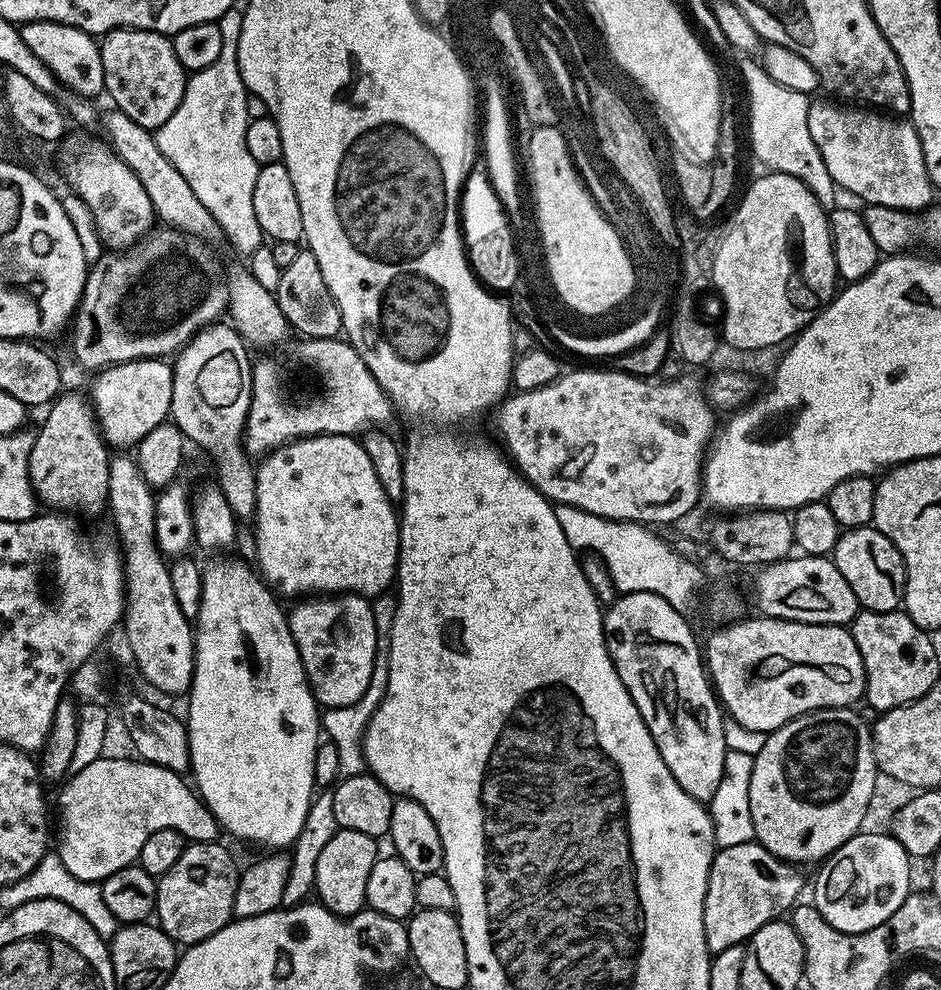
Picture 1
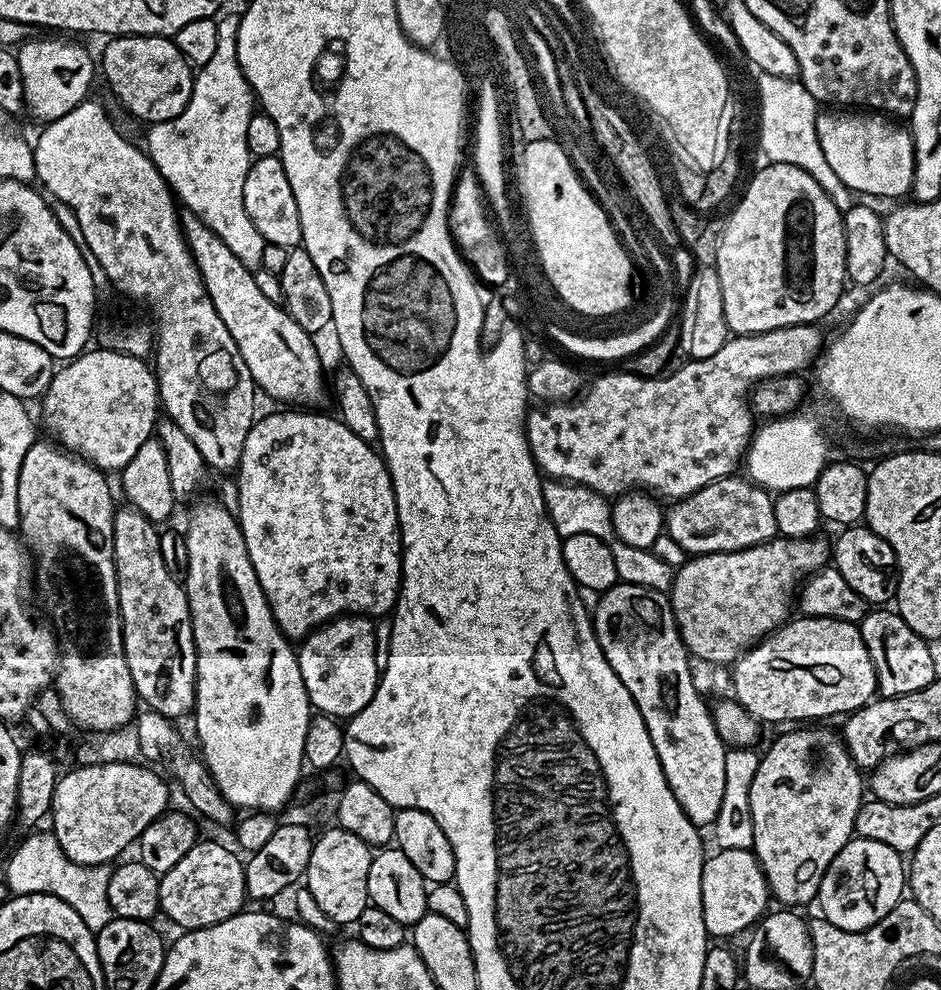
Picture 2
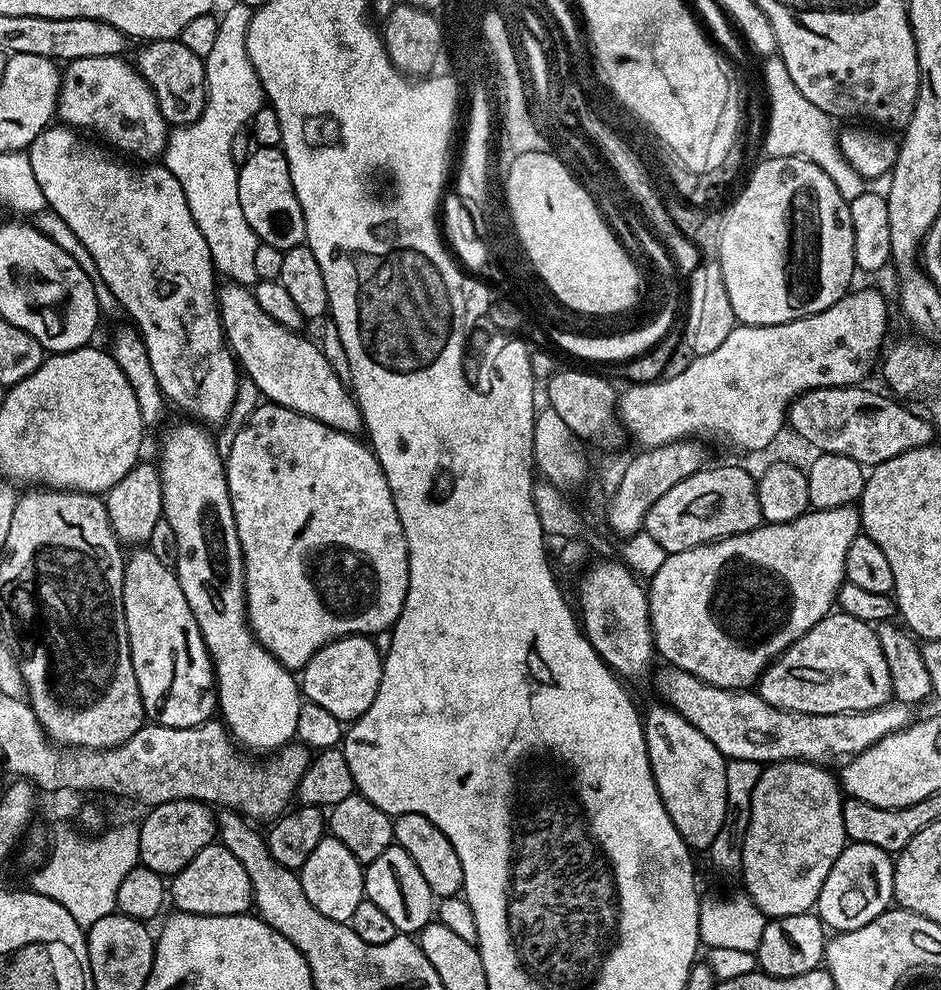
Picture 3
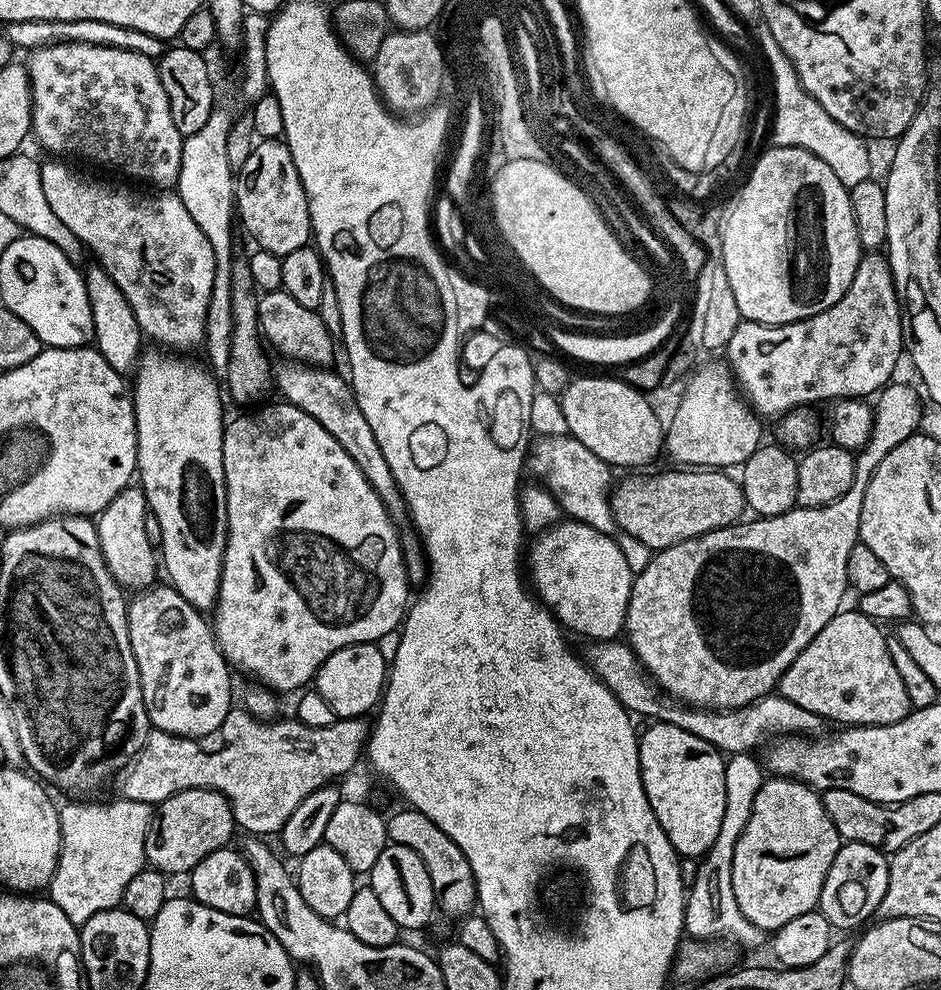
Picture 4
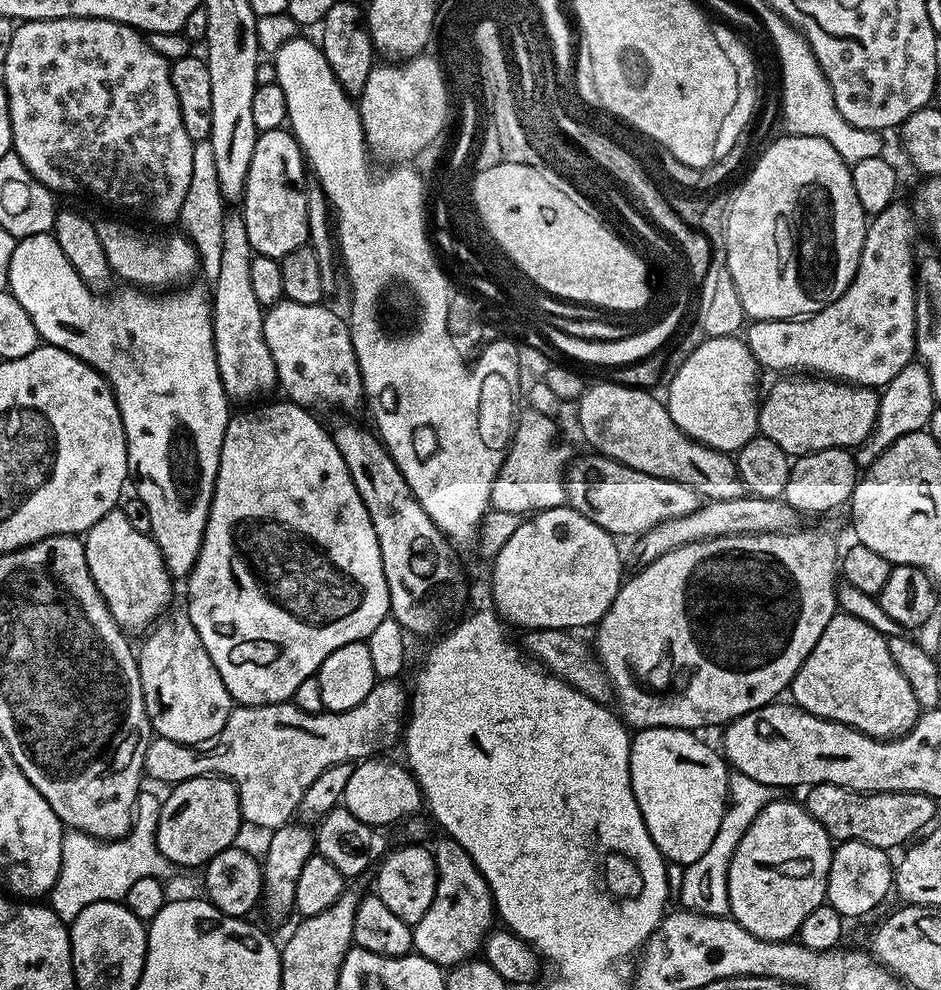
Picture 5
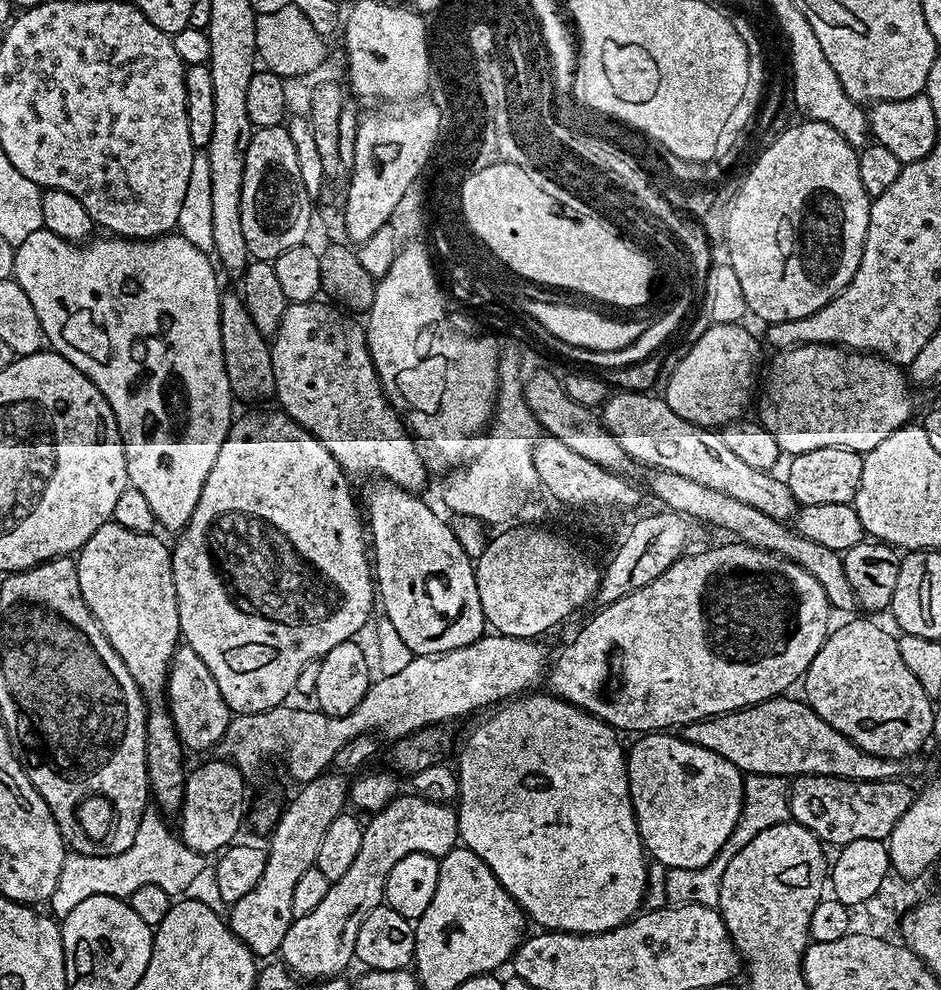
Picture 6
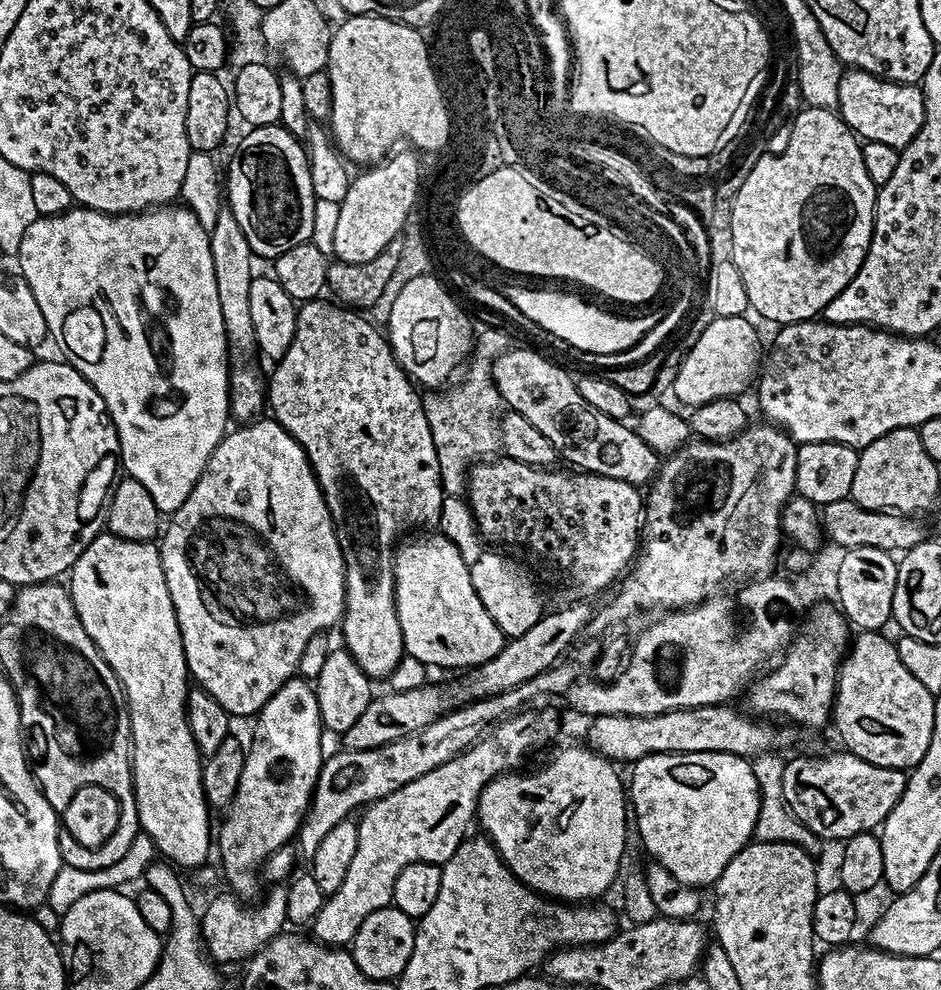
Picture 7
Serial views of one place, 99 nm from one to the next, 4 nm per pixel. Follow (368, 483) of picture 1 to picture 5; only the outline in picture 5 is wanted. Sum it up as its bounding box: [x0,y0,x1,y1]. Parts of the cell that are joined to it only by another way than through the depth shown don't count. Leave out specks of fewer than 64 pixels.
[186,402,390,706]

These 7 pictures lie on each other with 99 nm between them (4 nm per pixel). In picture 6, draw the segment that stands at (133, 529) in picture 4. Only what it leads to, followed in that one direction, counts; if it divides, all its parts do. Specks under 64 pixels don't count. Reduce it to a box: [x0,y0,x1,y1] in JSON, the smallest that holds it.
[75,522,186,814]

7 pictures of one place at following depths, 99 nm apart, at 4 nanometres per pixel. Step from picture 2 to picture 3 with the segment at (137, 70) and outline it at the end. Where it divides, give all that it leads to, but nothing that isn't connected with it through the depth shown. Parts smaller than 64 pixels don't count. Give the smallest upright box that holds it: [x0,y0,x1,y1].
[134,38,208,126]

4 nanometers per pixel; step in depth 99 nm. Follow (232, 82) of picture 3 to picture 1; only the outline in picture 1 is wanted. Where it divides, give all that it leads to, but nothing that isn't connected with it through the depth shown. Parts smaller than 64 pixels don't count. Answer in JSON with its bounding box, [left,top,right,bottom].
[154,10,266,254]

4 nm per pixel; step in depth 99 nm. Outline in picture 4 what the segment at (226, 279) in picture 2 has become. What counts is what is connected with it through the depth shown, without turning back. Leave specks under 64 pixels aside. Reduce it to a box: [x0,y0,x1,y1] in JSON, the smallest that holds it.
[274,362,406,522]

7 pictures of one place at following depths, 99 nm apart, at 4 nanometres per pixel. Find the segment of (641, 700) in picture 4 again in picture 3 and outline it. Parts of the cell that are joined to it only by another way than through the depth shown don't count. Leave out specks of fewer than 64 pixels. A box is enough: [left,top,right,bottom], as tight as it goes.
[656,666,913,766]

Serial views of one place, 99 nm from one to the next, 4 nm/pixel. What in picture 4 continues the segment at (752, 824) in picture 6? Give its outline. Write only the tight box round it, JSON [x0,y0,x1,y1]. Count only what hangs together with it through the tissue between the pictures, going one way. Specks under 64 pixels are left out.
[684,752,766,949]

